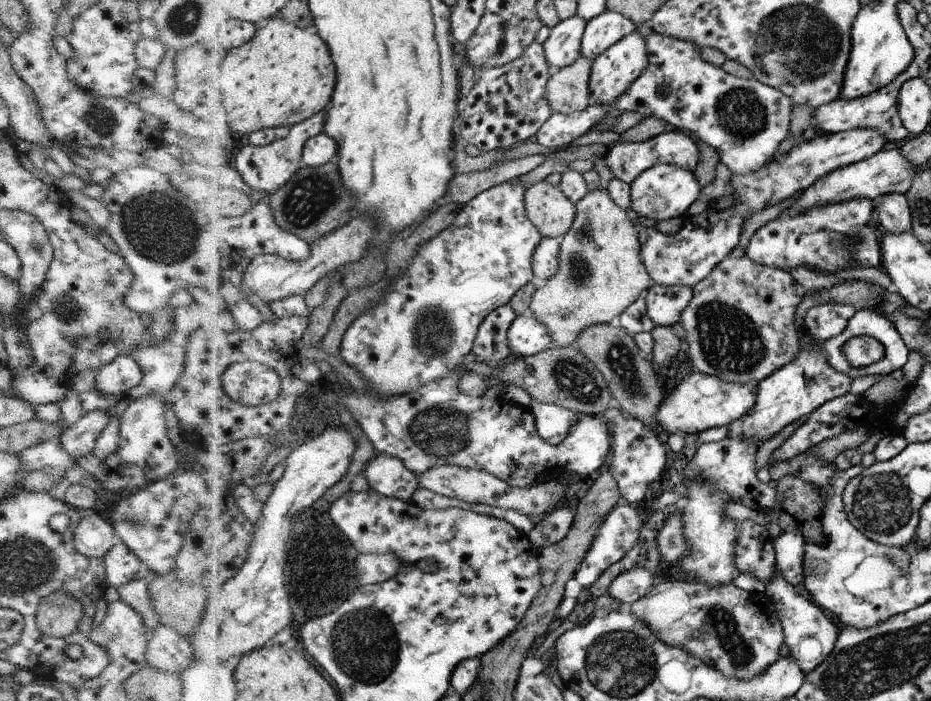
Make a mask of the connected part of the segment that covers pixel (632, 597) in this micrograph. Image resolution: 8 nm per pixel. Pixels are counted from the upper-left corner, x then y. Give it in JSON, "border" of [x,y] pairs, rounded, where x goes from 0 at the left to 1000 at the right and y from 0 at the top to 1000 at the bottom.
{"border":[[[680,810],[664,819],[655,833],[653,846],[667,860],[676,859],[679,863],[699,845],[708,826],[706,817],[696,810]]]}

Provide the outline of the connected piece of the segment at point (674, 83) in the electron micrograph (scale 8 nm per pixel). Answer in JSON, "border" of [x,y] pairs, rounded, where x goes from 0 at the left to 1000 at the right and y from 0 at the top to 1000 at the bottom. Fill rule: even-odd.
{"border":[[[702,46],[695,56],[695,67],[697,68],[697,96],[664,141],[661,141],[655,150],[634,148],[628,158],[615,163],[595,161],[575,194],[576,201],[582,208],[591,211],[592,215],[609,213],[614,207],[615,200],[628,193],[654,160],[664,157],[668,161],[671,158],[686,160],[692,167],[714,171],[725,184],[743,188],[756,205],[767,211],[773,221],[774,233],[780,235],[788,250],[812,247],[835,224],[836,208],[847,194],[853,148],[851,140],[843,137],[836,127],[817,120],[810,111],[797,113],[780,104],[774,96],[756,88],[752,76],[754,66],[751,67],[743,58],[735,58]]]}

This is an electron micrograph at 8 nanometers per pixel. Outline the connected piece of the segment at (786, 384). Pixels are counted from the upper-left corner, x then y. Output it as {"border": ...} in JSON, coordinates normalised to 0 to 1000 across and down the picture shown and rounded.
{"border":[[[876,489],[859,495],[856,508],[847,519],[814,545],[813,579],[797,598],[782,606],[782,623],[803,623],[818,633],[860,593],[871,591],[895,569],[912,562],[914,545],[915,539],[899,531],[890,519],[889,509]]]}

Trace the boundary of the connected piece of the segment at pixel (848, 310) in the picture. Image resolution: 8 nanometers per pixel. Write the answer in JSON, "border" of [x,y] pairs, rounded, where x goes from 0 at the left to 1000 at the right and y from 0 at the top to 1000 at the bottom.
{"border":[[[890,432],[874,437],[864,454],[864,474],[876,486],[885,488],[903,478],[918,449],[921,439],[917,435]]]}

